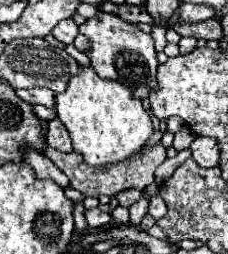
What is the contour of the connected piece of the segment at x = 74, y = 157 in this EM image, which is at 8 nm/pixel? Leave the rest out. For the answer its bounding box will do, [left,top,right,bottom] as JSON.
[44,145,166,197]

